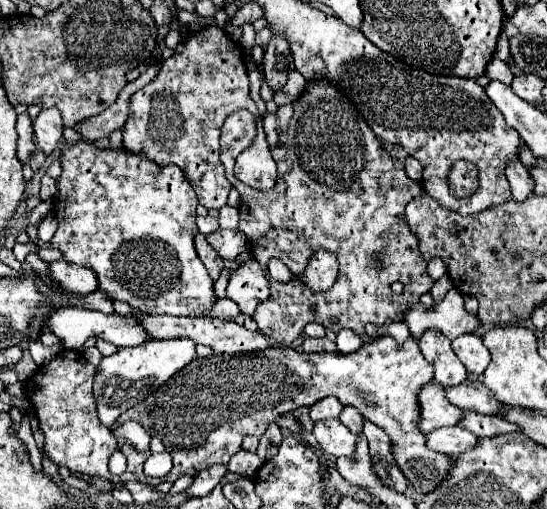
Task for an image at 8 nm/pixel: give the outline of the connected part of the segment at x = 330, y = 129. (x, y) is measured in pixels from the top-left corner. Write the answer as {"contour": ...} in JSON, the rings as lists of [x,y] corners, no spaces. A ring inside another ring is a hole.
{"contour":[[[326,79],[308,81],[308,87],[294,103],[278,107],[276,113],[266,113],[264,131],[278,165],[278,183],[272,191],[256,191],[252,187],[246,187],[232,173],[234,157],[246,147],[246,141],[254,141],[254,135],[256,135],[254,115],[246,109],[238,109],[230,113],[224,121],[222,139],[220,139],[222,165],[226,169],[226,177],[232,183],[232,187],[240,193],[238,227],[250,239],[250,251],[254,259],[266,271],[268,261],[276,257],[284,261],[294,275],[294,279],[288,285],[274,283],[274,279],[268,277],[270,303],[258,305],[256,313],[252,315],[254,321],[258,323],[258,329],[266,337],[274,339],[276,343],[290,345],[294,339],[298,339],[306,323],[316,321],[336,333],[348,327],[360,337],[364,337],[364,341],[372,341],[372,337],[364,335],[366,323],[382,325],[390,321],[400,321],[402,309],[418,303],[420,297],[428,293],[434,285],[434,281],[426,273],[426,261],[422,261],[418,253],[418,239],[410,233],[404,217],[404,207],[410,199],[420,195],[420,185],[406,175],[404,163],[392,157],[384,149],[384,145],[378,141],[374,131],[366,125],[364,117],[358,113],[352,101],[334,83]],[[318,249],[326,249],[334,253],[336,259],[340,261],[340,287],[314,293],[308,287],[300,287],[296,277],[304,273],[304,269],[310,263],[310,257]],[[374,253],[382,255],[384,267],[380,271],[372,263]],[[394,281],[400,281],[404,285],[404,295],[396,295],[390,289]]]}

